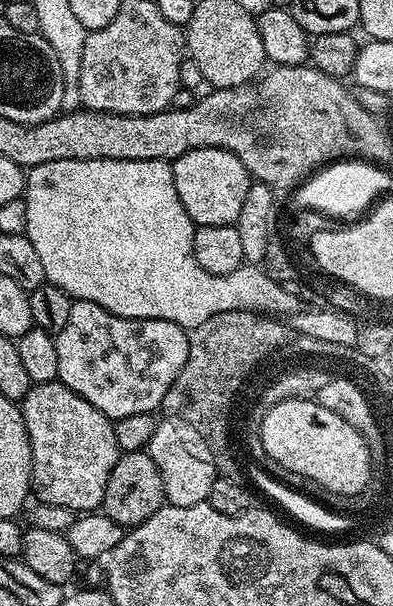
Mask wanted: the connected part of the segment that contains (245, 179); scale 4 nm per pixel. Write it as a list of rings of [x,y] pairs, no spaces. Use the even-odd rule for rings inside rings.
[[[204,146],[173,159],[171,165],[175,192],[179,192],[179,200],[194,227],[232,226],[236,223],[251,185],[249,169],[245,167],[243,160],[239,160],[239,156]]]

